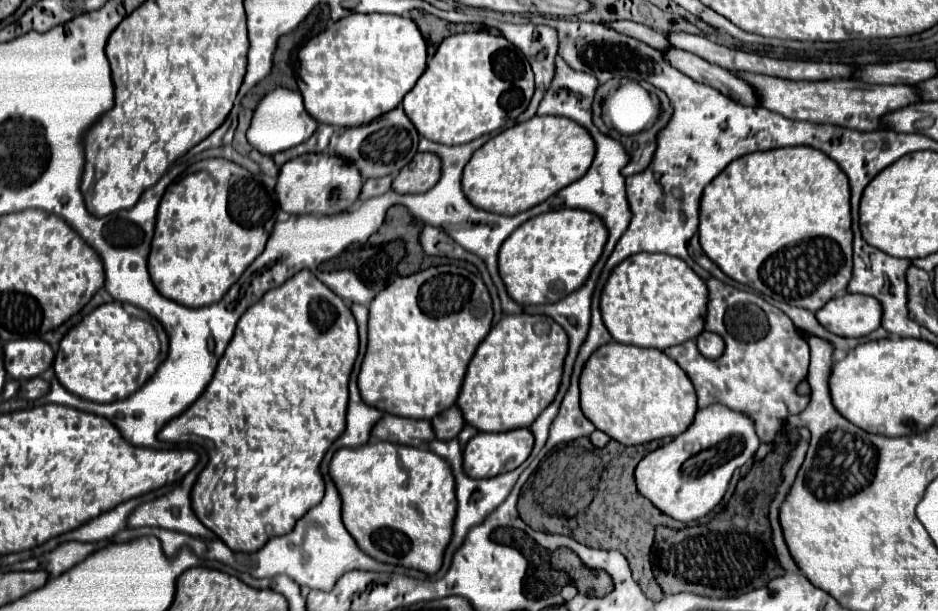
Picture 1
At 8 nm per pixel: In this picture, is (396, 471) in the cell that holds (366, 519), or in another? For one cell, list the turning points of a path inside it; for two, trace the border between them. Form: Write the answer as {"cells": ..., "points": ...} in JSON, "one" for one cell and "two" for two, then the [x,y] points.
{"cells":"one","points":[[372,520]]}

